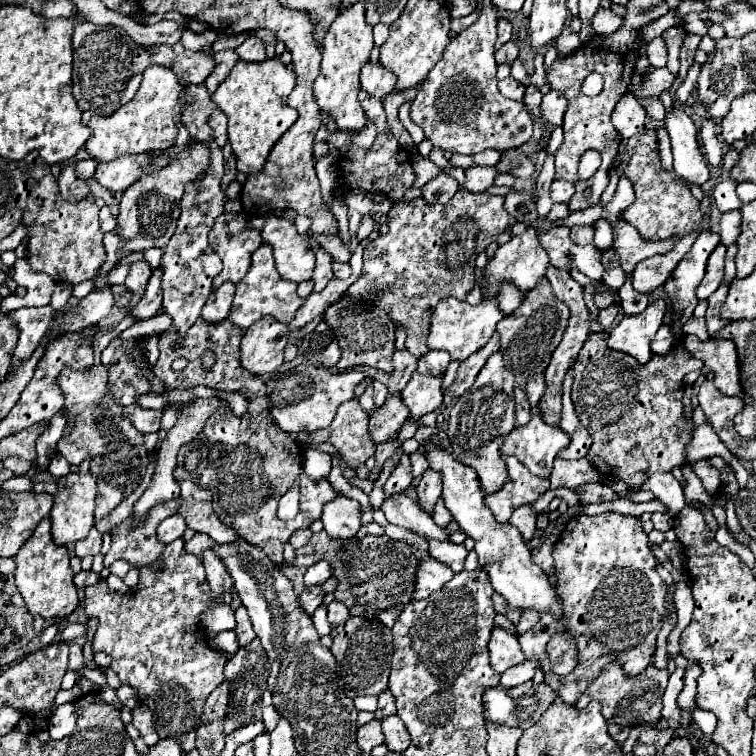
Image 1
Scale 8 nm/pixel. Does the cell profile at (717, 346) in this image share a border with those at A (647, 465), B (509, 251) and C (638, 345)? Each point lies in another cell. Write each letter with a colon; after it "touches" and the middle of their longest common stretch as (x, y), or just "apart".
A: touches (689, 353)
B: apart
C: apart

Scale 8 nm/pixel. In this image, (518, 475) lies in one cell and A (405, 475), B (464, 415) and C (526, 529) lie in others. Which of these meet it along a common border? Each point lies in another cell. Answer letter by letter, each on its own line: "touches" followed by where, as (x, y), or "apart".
A: apart
B: touches (506, 477)
C: touches (515, 509)

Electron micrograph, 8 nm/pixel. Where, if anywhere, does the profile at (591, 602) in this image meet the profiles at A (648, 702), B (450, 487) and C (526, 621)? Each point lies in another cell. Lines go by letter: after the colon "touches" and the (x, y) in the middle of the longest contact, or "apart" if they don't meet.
A: touches (602, 670)
B: touches (561, 598)
C: touches (531, 627)

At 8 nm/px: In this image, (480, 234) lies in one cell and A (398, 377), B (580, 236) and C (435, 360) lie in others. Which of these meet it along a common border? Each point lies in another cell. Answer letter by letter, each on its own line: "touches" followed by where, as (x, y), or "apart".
A: touches (411, 353)
B: apart
C: touches (424, 354)

